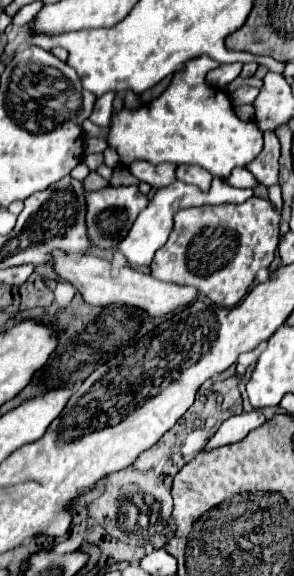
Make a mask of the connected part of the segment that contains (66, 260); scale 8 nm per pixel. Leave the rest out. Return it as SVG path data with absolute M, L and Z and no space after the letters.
M55 250L55 252L51 252L51 264L53 264L55 274L61 280L71 282L79 290L83 300L87 304L93 304L93 306L111 306L111 304L137 306L137 308L145 310L149 316L163 316L163 314L167 314L171 310L177 310L177 308L189 304L199 294L191 286L167 284L167 282L155 280L153 276L149 276L145 272L137 272L137 270L127 268L127 266L115 268L111 262L107 262L103 258L97 258L93 254L87 254L87 252L79 252L73 258L67 252Z

